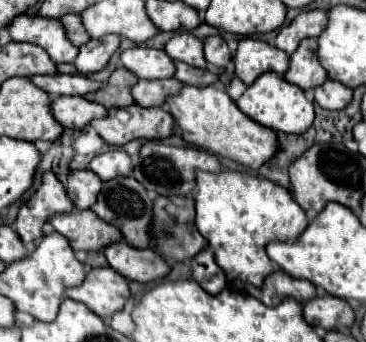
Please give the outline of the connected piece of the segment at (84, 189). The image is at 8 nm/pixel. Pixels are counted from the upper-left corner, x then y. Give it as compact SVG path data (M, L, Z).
M71 170L69 172L69 184L67 184L67 196L79 210L87 210L91 204L95 204L95 198L101 190L101 178L91 170Z

